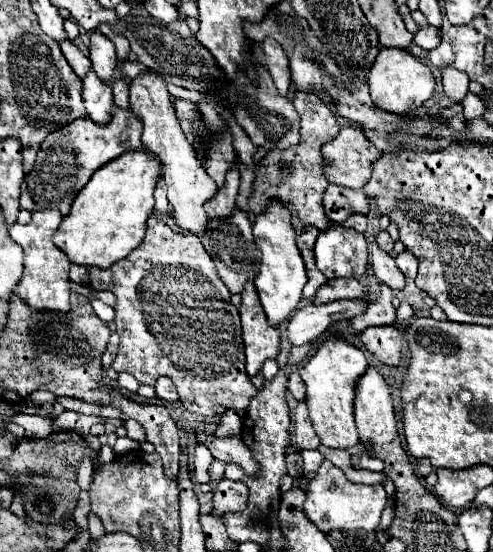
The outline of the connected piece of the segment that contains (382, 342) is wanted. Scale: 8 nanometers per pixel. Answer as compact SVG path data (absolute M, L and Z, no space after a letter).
M383 325L383 327L367 327L359 333L359 341L363 347L373 353L373 357L387 365L387 367L399 367L403 357L403 345L401 345L401 331L395 325Z

